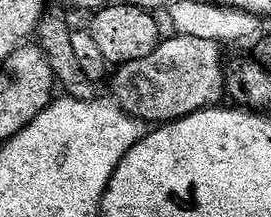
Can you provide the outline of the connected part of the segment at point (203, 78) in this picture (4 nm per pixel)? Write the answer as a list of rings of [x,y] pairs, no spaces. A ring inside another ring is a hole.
[[[173,35],[170,41],[169,38],[162,40],[160,47],[155,51],[151,51],[151,55],[147,55],[147,59],[135,59],[135,63],[120,66],[112,74],[112,77],[114,76],[112,100],[116,101],[126,113],[130,113],[142,123],[178,121],[192,113],[220,106],[226,96],[226,62],[223,57],[221,61],[221,49],[222,46],[211,39],[191,39],[190,37]]]

